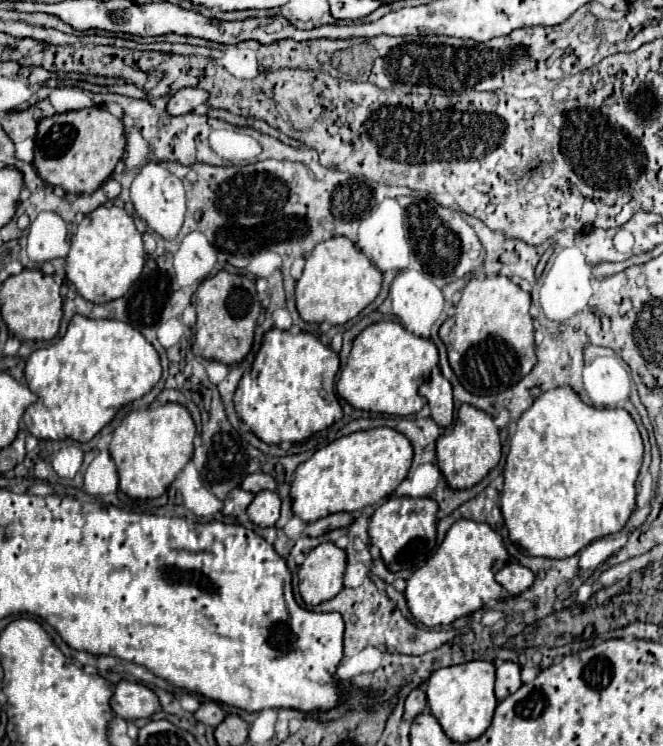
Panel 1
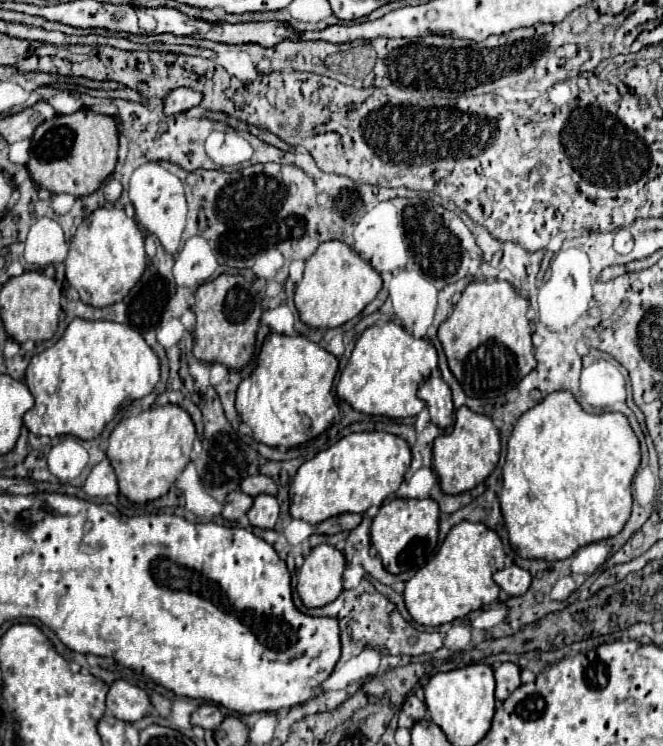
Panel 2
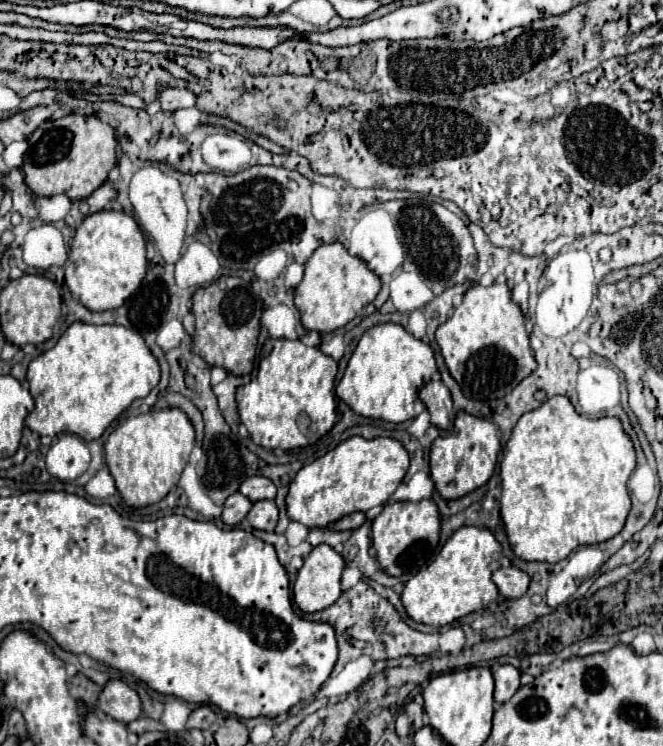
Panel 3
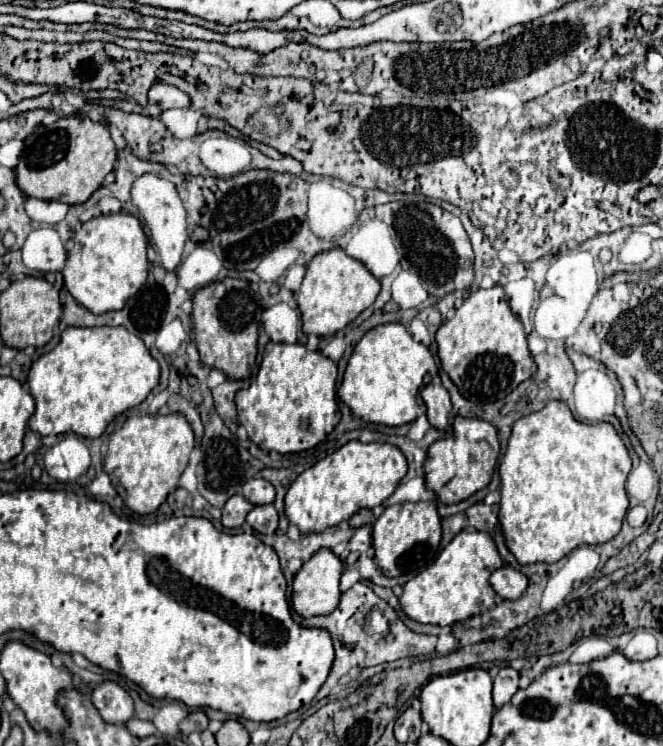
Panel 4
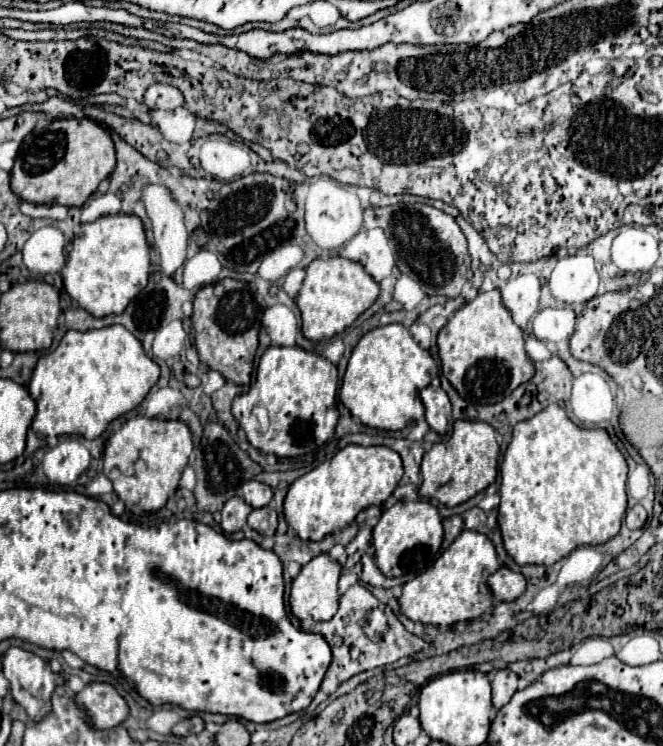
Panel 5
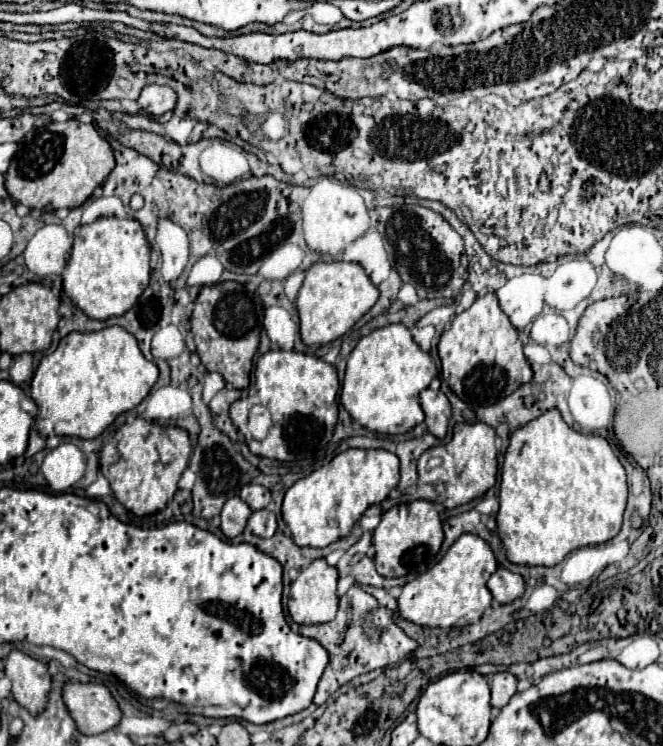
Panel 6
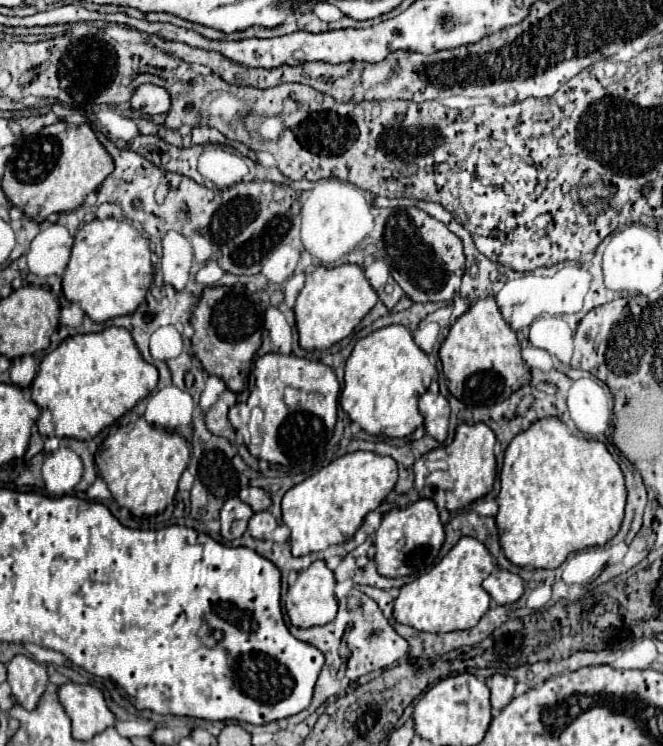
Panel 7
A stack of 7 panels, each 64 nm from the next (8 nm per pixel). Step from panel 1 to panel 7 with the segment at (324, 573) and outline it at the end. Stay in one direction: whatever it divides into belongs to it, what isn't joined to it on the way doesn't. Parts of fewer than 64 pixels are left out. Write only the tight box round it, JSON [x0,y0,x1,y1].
[286,560,338,628]

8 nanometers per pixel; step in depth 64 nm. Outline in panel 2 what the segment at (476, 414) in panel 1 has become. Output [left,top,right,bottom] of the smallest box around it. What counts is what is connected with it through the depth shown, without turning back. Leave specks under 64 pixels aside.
[432,406,500,494]

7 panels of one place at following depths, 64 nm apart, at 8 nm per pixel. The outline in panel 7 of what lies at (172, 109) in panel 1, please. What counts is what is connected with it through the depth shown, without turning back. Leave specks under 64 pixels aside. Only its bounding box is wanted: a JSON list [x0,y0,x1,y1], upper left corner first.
[130,84,170,114]

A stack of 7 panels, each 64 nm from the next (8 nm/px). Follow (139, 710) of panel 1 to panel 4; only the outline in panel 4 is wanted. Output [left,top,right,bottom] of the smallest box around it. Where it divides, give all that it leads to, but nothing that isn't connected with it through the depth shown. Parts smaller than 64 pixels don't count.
[90,682,134,724]

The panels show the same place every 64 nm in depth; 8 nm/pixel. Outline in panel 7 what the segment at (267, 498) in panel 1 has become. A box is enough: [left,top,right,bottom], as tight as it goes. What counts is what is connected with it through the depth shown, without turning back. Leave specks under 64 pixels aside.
[248,510,276,540]

